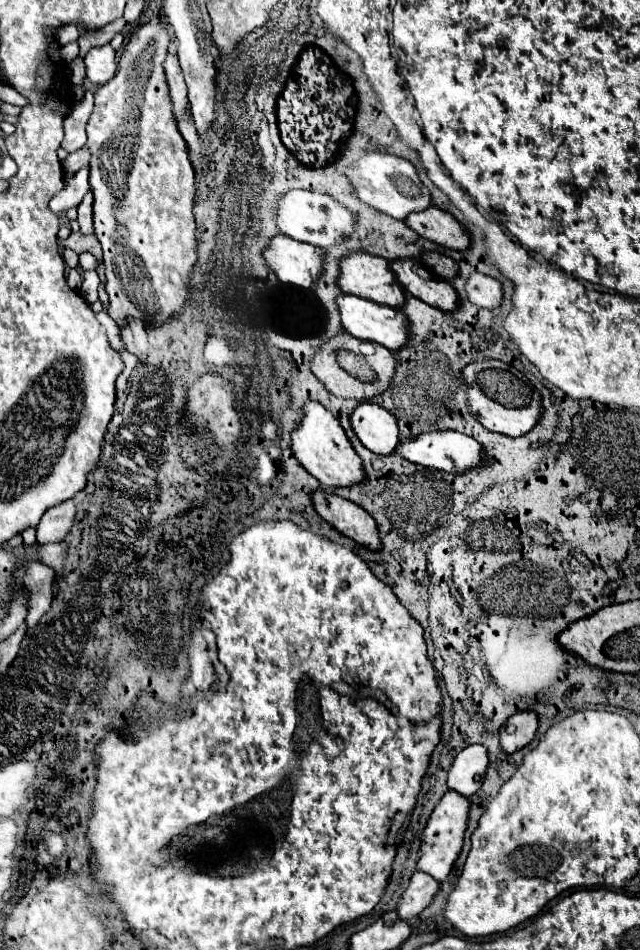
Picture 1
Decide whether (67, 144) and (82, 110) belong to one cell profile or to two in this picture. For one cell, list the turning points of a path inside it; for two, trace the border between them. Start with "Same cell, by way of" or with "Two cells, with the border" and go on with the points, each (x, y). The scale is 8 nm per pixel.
Same cell, by way of (79, 128)

